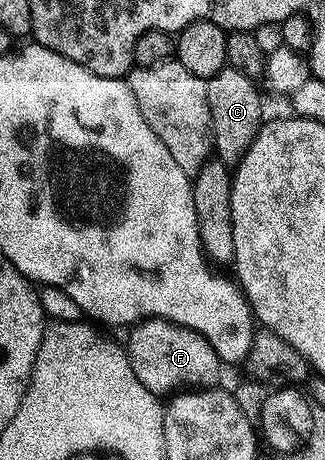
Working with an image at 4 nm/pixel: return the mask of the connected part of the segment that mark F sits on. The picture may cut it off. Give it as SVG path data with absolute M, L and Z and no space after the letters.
M153 318L139 320L129 330L128 341L125 342L125 349L132 365L136 379L152 394L164 397L166 393L171 394L174 390L185 387L212 387L219 381L222 362L212 345L198 331L190 330L187 327L178 326L167 319Z

